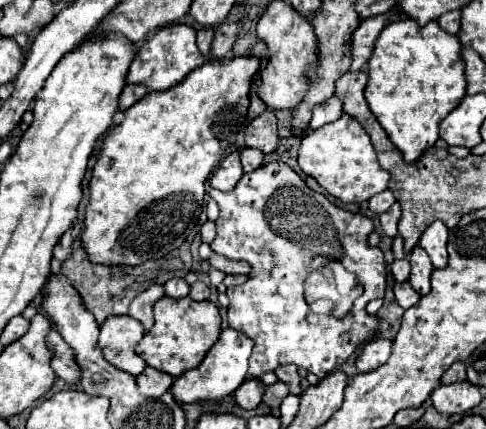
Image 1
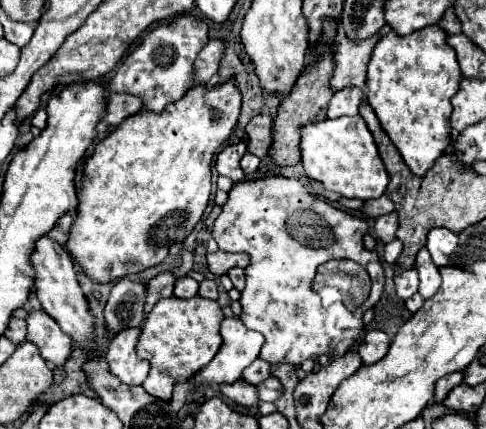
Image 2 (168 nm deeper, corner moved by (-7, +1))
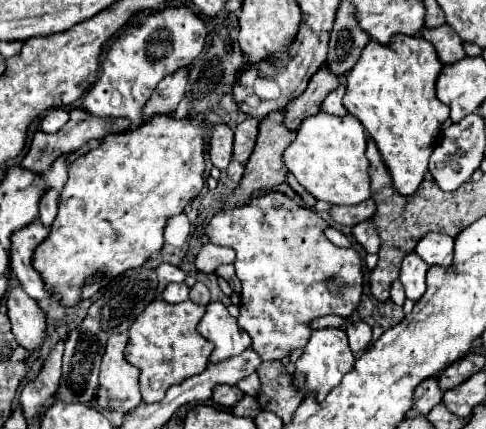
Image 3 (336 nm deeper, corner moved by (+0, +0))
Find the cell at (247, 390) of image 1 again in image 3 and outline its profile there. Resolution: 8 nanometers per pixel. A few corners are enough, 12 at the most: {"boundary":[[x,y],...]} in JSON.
{"boundary":[[237,386],[213,388],[213,402],[233,408],[243,398]]}

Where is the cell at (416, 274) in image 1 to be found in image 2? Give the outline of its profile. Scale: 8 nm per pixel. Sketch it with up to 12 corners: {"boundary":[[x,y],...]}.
{"boundary":[[422,247],[416,257],[420,293],[424,299],[436,295],[442,279],[430,253]]}

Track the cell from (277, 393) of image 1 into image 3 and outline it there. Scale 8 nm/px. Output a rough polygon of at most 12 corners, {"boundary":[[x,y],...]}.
{"boundary":[[255,372],[237,382],[241,392],[255,396],[261,380]]}

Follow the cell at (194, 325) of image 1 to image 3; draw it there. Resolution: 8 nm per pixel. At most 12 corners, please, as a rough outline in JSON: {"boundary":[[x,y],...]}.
{"boundary":[[151,302],[131,324],[125,358],[142,401],[207,368],[205,308]]}

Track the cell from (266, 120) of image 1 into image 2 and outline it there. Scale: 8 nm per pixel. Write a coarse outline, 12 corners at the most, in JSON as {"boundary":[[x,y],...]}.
{"boundary":[[270,113],[248,125],[248,151],[266,157],[272,145]]}

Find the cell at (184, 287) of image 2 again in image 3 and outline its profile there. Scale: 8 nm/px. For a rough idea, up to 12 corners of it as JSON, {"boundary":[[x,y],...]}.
{"boundary":[[185,282],[169,284],[161,298],[169,304],[183,302],[189,296]]}

